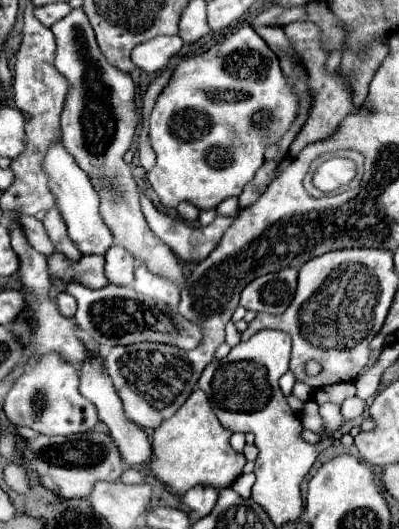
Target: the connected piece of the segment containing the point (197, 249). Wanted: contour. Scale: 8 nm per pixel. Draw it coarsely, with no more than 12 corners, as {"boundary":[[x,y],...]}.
{"boundary":[[145,193],[141,211],[149,227],[183,261],[203,261],[233,217],[217,215],[195,229],[161,213]]}

